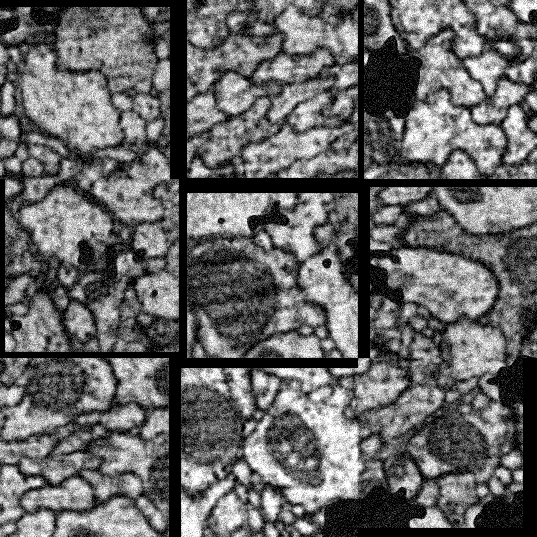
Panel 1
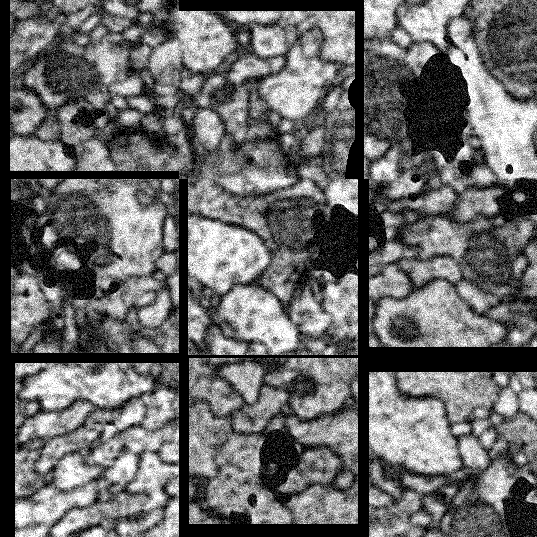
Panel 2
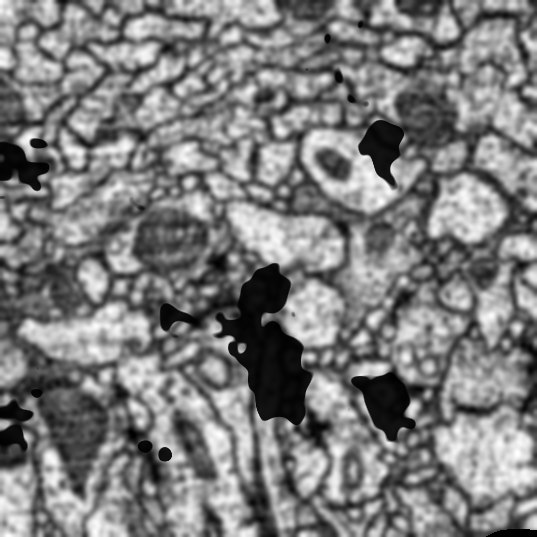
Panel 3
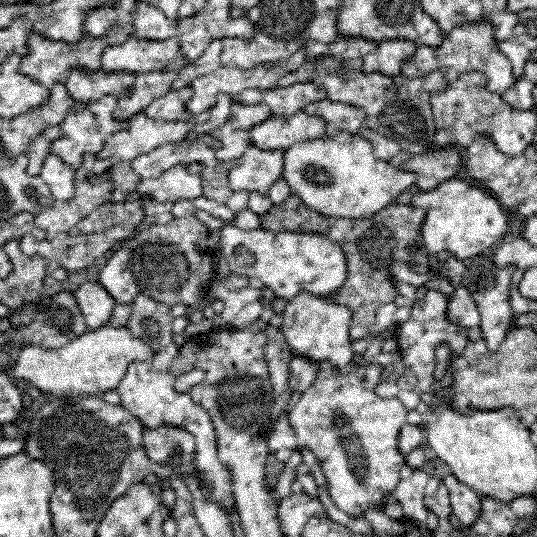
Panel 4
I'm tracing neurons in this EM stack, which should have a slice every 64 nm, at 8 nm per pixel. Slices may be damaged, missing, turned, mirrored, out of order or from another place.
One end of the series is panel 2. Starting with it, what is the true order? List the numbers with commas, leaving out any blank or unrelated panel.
2, 1, 4, 3

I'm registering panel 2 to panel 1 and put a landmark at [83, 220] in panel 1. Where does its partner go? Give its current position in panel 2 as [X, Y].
[202, 27]

